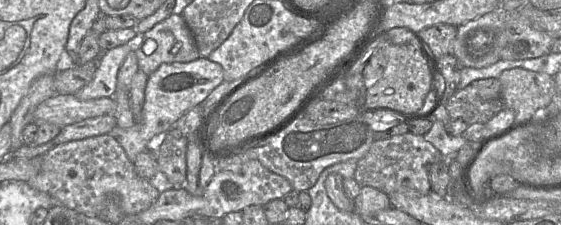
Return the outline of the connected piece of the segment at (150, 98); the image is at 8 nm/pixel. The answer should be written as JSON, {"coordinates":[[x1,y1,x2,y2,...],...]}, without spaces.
{"coordinates":[[199,57,191,62,164,63,148,75,142,120,130,128,115,126,109,133,115,137,134,163,137,155,148,150,148,142,162,132,166,132,187,111,199,106,207,96,224,81,220,64]]}

